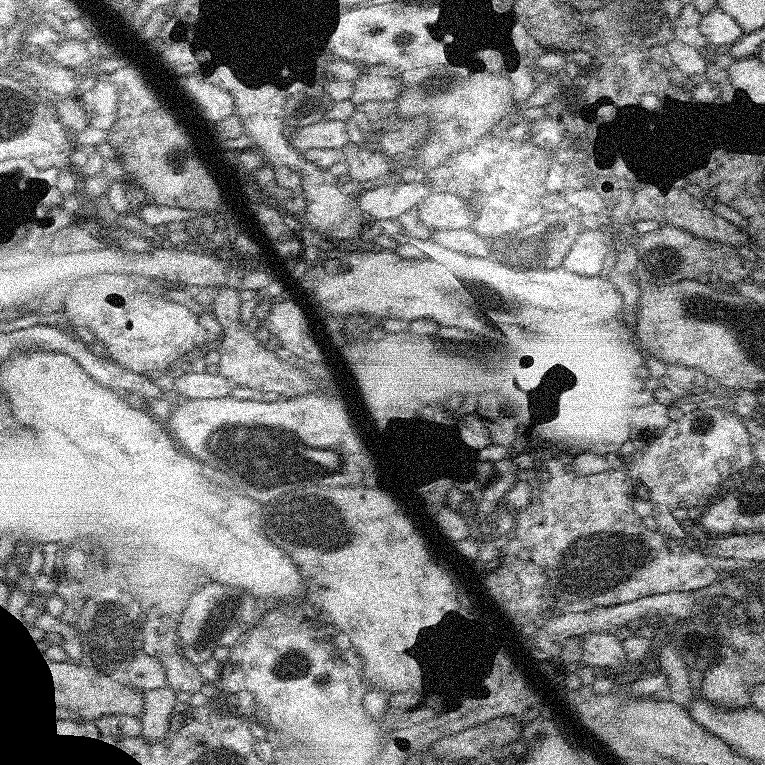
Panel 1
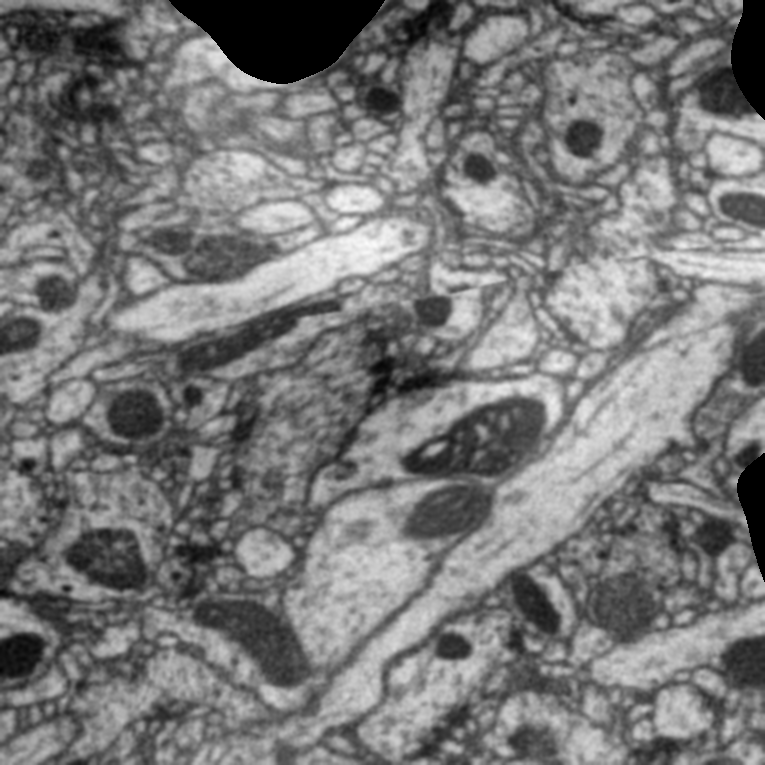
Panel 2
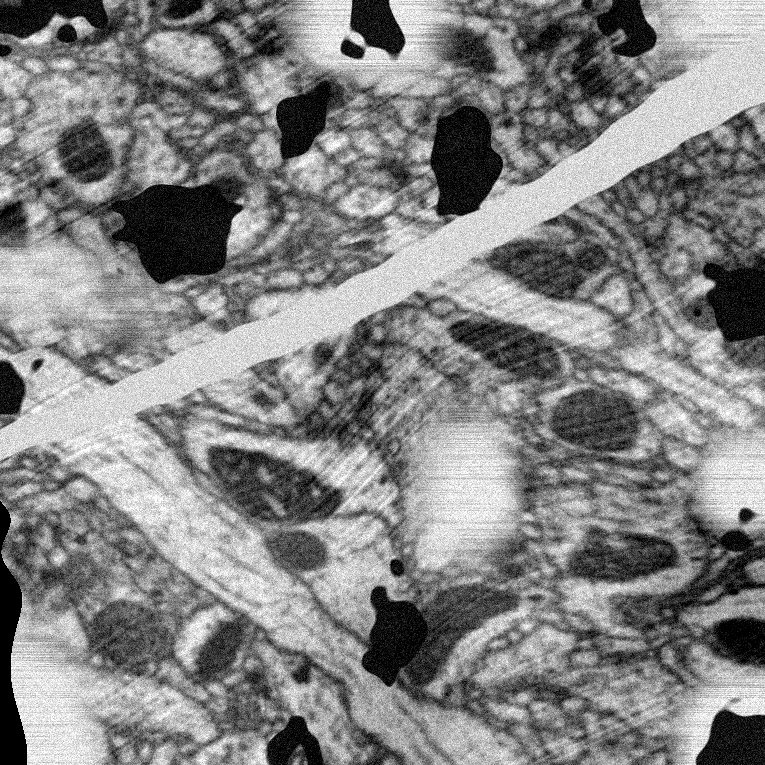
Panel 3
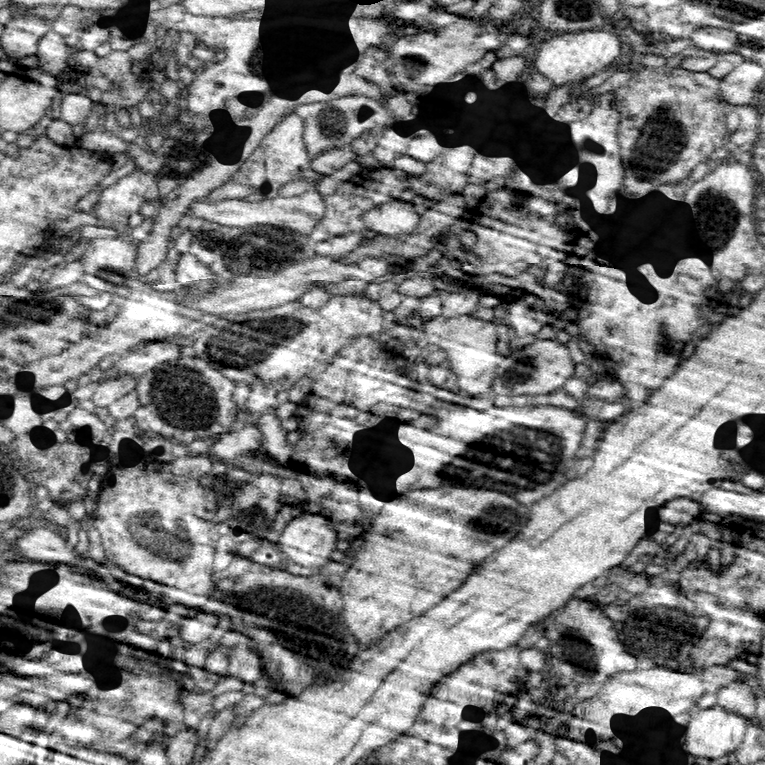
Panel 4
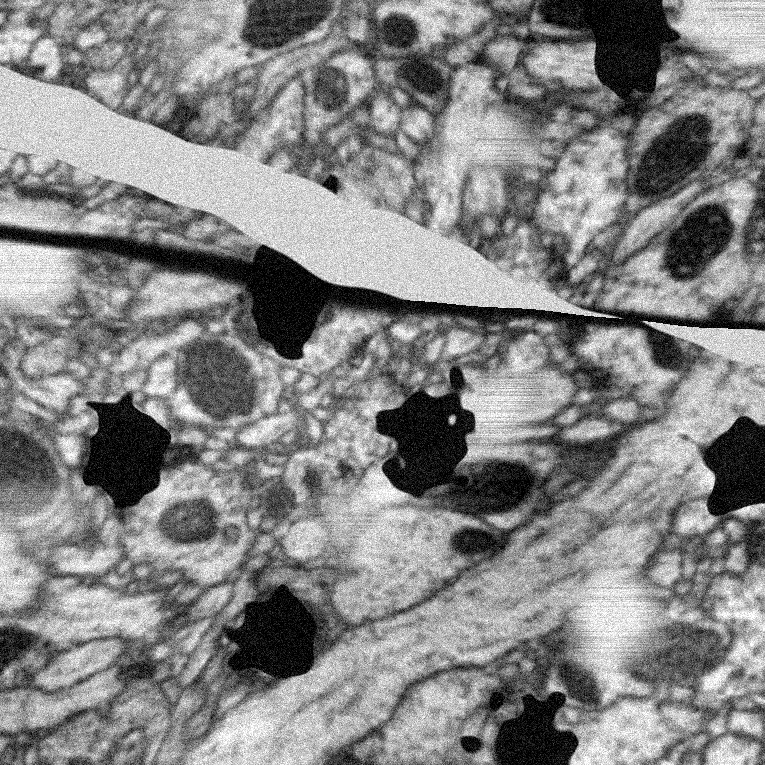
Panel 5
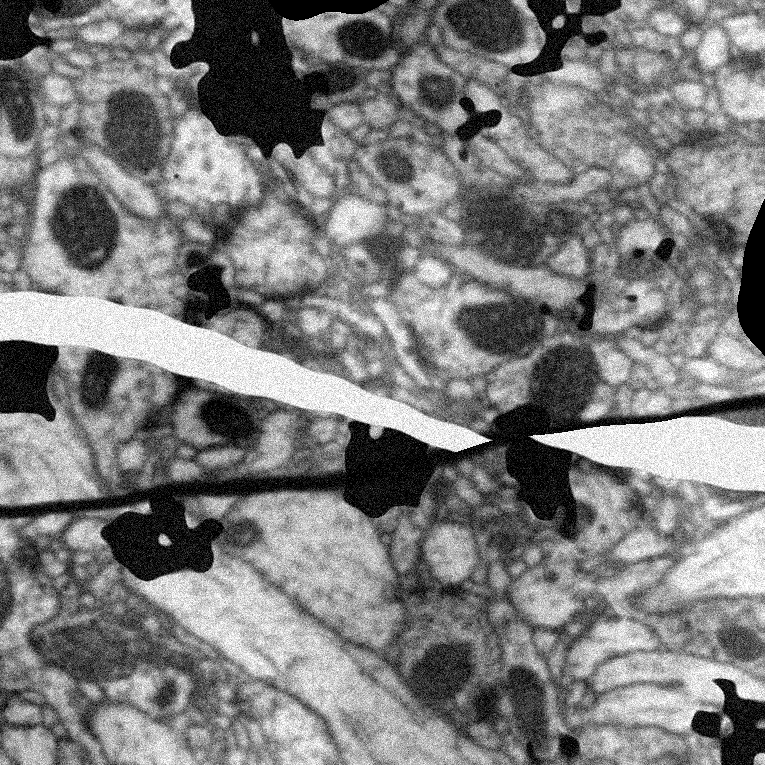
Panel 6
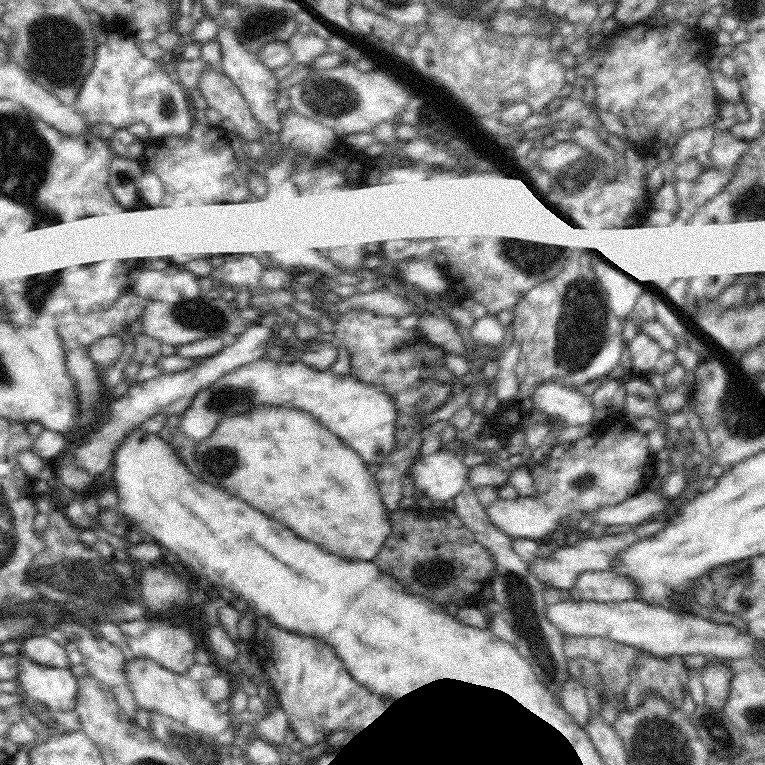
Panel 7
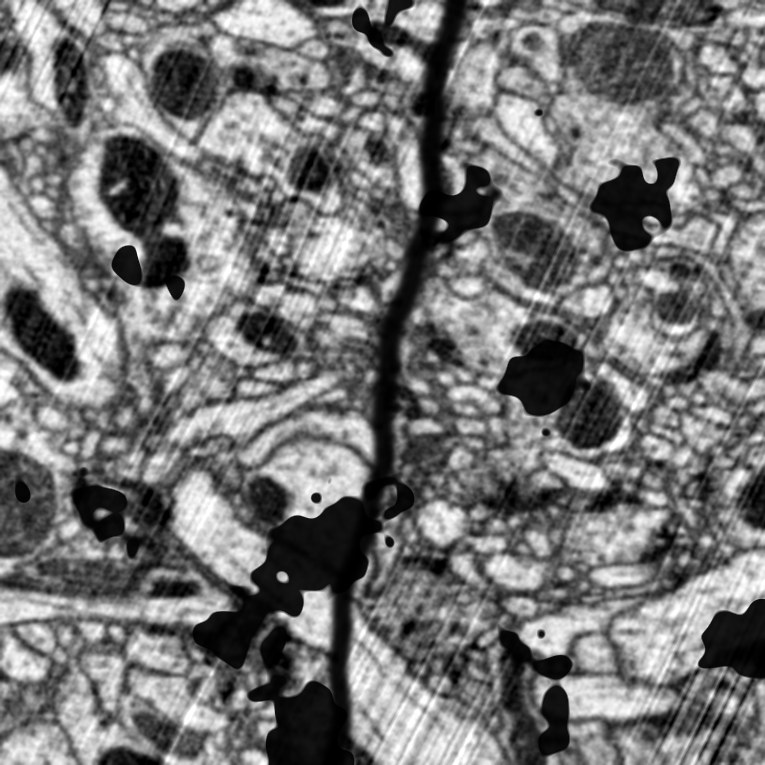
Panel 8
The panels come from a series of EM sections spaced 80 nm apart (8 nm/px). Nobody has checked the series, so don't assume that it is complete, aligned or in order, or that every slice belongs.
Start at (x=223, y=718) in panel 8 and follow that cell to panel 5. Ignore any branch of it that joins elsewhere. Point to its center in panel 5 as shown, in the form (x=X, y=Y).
(x=634, y=733)

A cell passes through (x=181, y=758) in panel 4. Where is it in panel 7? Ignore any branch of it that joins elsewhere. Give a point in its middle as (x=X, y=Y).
(x=574, y=700)

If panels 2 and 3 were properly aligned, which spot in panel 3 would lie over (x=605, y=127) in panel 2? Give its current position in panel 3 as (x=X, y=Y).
(x=64, y=148)

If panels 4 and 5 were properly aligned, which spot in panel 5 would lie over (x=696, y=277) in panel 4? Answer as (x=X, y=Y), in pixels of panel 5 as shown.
(x=700, y=297)

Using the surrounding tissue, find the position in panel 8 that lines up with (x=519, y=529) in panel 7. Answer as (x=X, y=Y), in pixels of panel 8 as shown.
(x=525, y=587)

